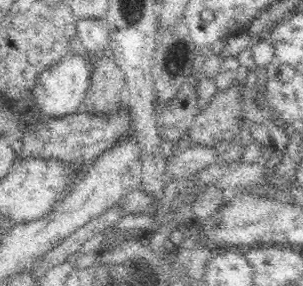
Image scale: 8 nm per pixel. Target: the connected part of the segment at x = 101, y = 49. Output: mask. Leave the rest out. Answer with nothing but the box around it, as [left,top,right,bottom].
[76,18,110,57]

